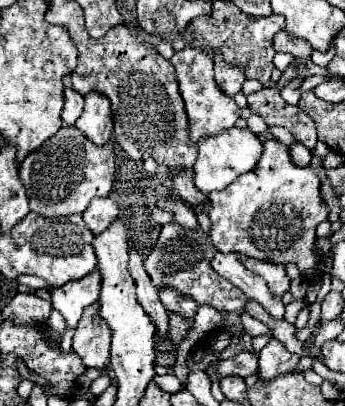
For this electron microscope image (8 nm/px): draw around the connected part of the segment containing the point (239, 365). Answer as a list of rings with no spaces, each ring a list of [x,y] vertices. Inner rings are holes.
[[[241,351],[235,357],[219,363],[219,377],[225,377],[225,375],[249,377],[255,373],[257,373],[257,353],[253,351]]]

